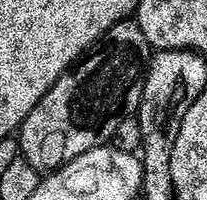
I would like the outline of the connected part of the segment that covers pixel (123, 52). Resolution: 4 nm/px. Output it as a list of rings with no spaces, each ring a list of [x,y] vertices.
[[[134,20],[115,22],[34,104],[18,131],[19,157],[38,171],[51,172],[74,160],[74,156],[105,145],[118,124],[137,113],[149,57],[150,47],[142,28]]]

